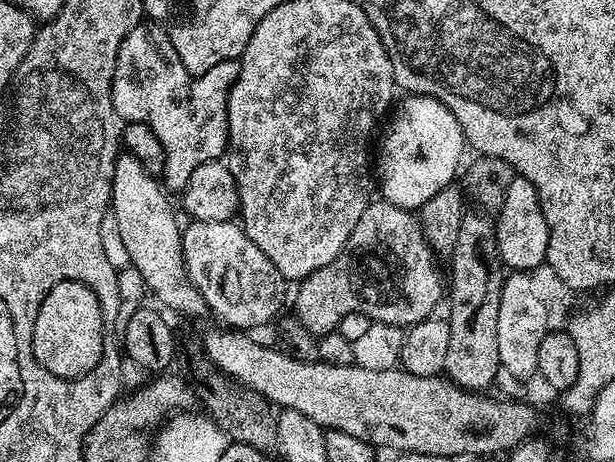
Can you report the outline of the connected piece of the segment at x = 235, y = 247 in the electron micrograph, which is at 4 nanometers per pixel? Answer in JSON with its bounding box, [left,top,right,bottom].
[181,221,286,332]

